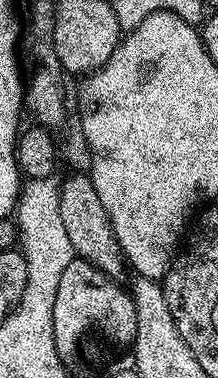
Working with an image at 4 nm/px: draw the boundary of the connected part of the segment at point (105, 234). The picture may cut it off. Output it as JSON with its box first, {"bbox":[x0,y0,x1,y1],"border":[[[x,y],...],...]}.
{"bbox":[59,171,127,282],"border":[[[77,171],[72,175],[74,177],[60,182],[59,211],[63,215],[65,233],[71,235],[71,247],[74,254],[102,269],[111,280],[120,282],[121,276],[127,273],[127,262],[121,251],[121,244],[117,241],[111,219],[99,200],[99,191],[95,191],[93,178],[84,172]]]}

